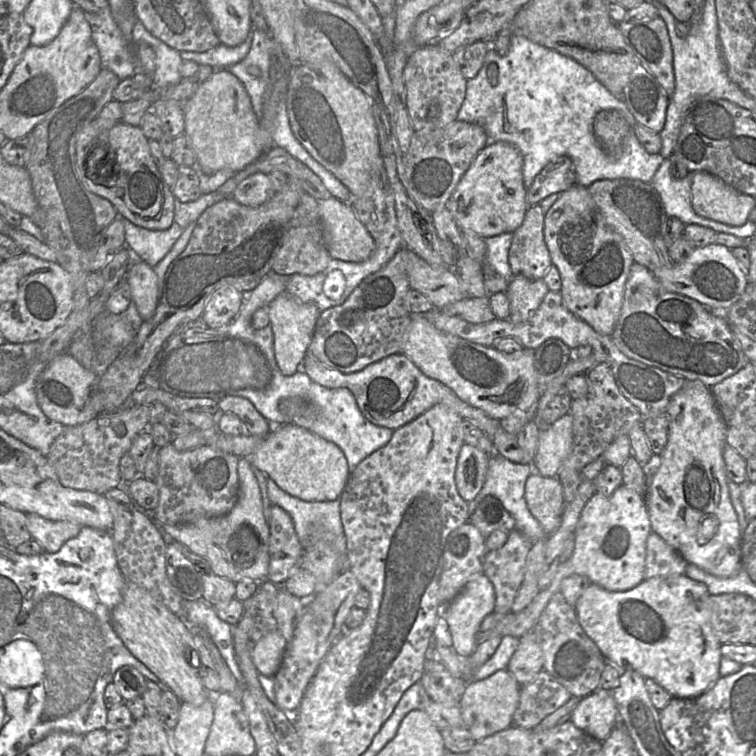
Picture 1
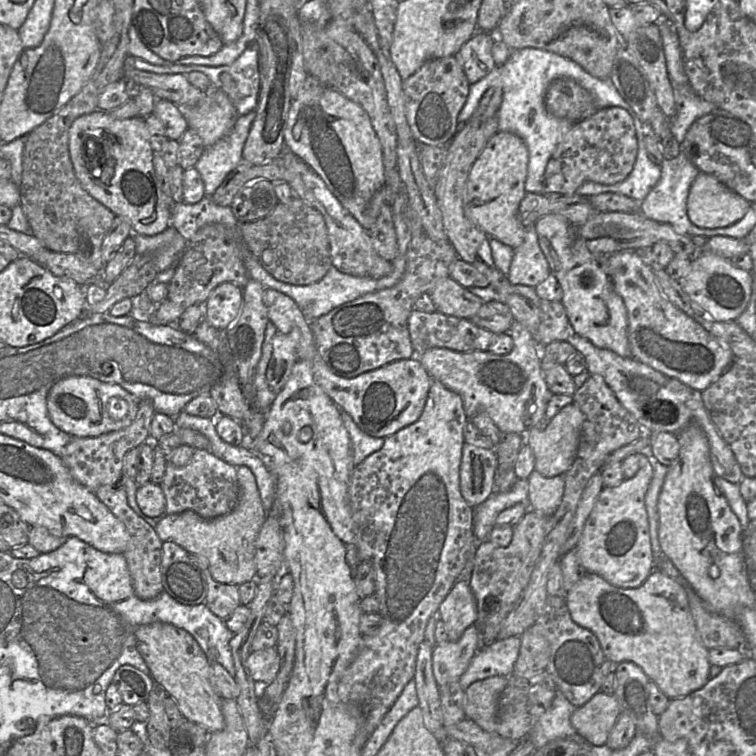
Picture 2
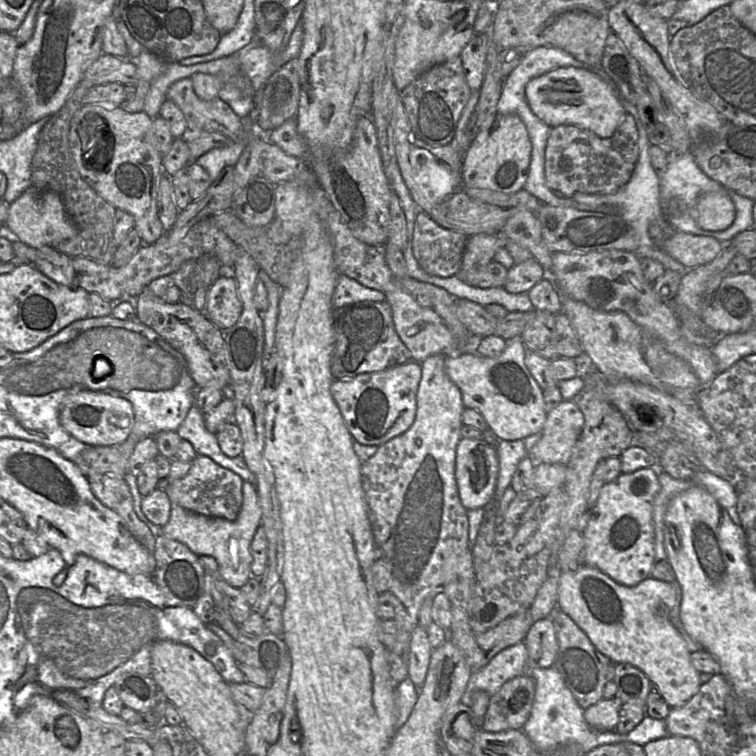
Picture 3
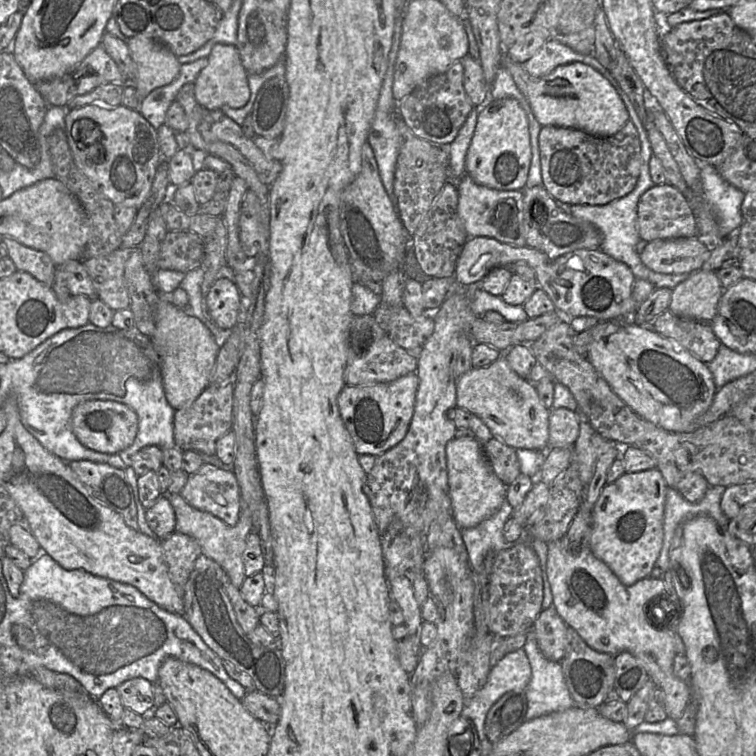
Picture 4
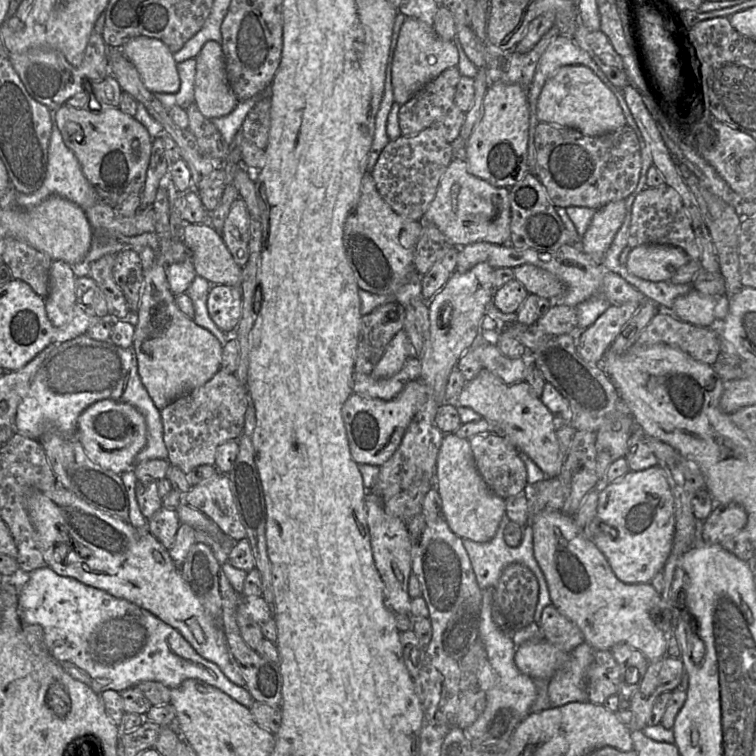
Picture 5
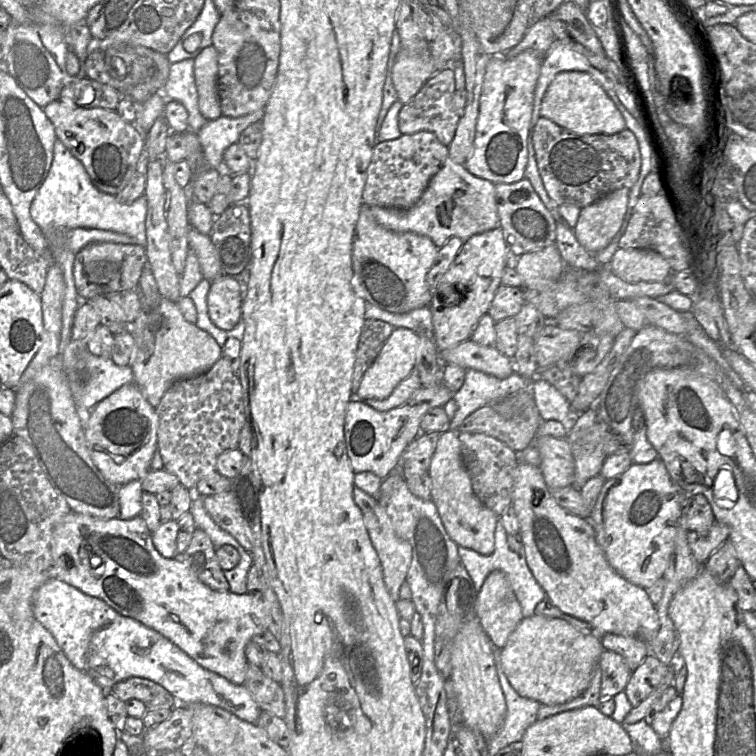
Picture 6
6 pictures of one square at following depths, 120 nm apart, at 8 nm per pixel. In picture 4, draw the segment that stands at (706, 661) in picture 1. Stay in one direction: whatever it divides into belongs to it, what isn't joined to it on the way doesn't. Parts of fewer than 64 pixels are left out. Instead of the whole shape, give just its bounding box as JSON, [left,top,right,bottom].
[546,535,691,721]

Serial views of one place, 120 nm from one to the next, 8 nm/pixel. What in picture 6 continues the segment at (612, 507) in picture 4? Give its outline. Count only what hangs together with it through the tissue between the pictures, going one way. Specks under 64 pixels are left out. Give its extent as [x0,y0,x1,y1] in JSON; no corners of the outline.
[589,457,685,589]

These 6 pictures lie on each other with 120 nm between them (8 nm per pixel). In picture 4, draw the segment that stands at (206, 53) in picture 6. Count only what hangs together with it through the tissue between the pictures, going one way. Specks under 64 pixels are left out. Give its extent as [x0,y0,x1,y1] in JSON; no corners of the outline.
[194,44,250,110]

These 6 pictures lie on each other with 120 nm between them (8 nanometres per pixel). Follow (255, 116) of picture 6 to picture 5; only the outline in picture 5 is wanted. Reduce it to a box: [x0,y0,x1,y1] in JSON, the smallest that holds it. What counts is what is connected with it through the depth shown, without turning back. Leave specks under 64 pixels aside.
[210,89,271,146]

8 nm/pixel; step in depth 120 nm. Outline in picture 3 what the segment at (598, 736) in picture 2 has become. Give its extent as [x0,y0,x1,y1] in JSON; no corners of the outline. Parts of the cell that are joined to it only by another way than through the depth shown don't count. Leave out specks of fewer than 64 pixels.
[584,696,624,732]

